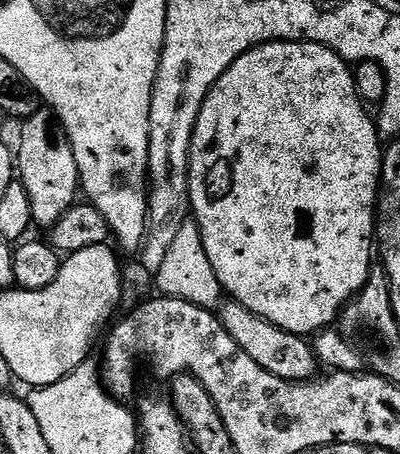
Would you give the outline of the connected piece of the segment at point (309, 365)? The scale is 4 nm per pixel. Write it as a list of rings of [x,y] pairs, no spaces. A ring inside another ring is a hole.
[[[232,299],[220,306],[219,316],[227,335],[231,335],[231,339],[235,339],[235,343],[239,343],[239,347],[243,347],[243,351],[263,367],[263,371],[271,371],[271,375],[284,381],[311,381],[318,376],[317,352],[302,334],[283,331],[275,327],[275,323],[247,311],[243,303]]]

